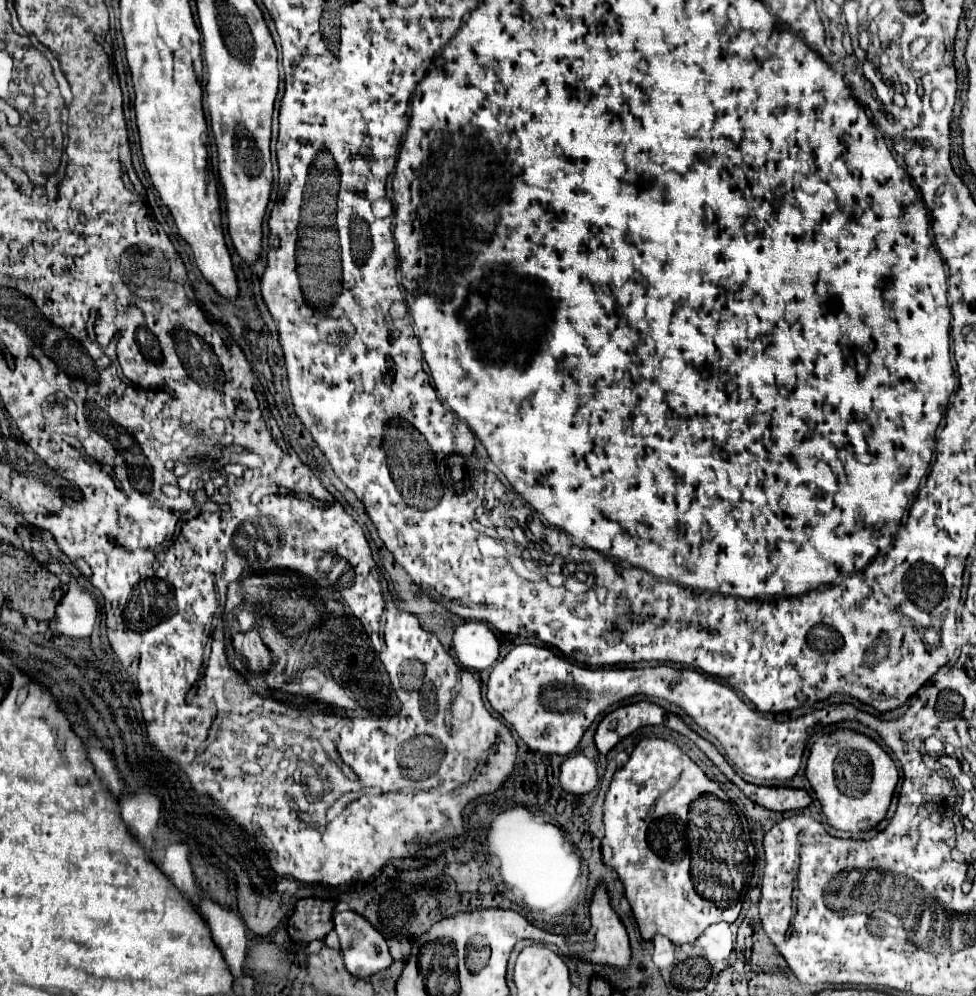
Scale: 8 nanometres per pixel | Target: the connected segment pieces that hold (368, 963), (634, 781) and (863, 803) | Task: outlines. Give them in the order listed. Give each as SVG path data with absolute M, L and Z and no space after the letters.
M343 911L333 915L333 925L339 935L345 967L349 973L369 979L369 973L383 971L391 965L385 939L367 919L353 911Z
M659 737L641 739L629 761L613 775L603 801L605 837L601 841L601 855L603 863L617 871L643 939L653 939L661 933L675 945L693 943L693 939L701 935L701 929L711 923L737 919L743 893L749 889L749 881L753 877L755 853L761 851L763 835L783 817L783 813L759 809L761 815L757 815L757 811L745 811L747 807L743 805L747 799L737 803L731 797L729 801L727 797L723 799L723 807L723 803L717 801L719 797L725 797L725 791L711 781L675 743Z
M835 729L823 733L813 743L807 759L807 779L821 801L829 825L837 831L857 833L875 827L887 815L899 781L899 771L889 753L871 737L853 729Z

